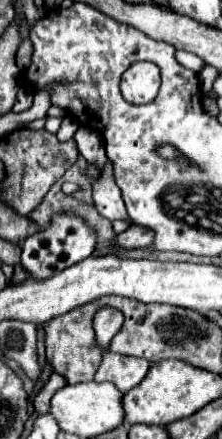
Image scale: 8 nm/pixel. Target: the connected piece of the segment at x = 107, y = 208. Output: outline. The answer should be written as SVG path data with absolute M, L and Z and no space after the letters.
M109 165L109 169L105 169L105 181L97 181L97 185L93 185L93 201L97 211L107 217L107 219L121 219L121 221L131 221L131 217L127 215L125 203L121 201L121 191L117 189L115 181L113 181L113 167Z

